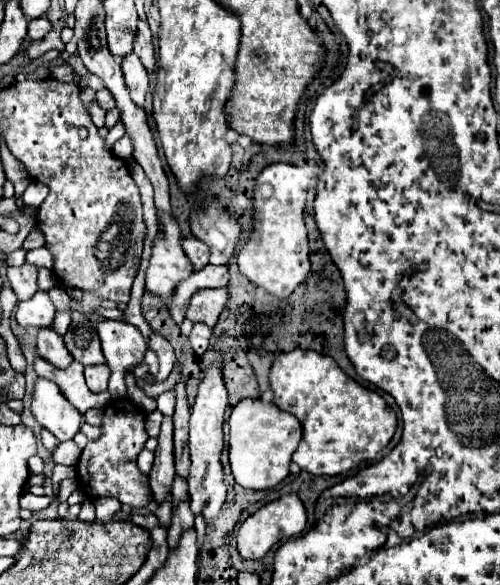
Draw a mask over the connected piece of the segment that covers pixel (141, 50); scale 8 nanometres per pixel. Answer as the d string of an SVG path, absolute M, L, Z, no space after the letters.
M138 22L136 30L136 42L134 42L134 54L144 62L144 66L152 72L154 70L154 46L152 46L152 34L146 22Z

